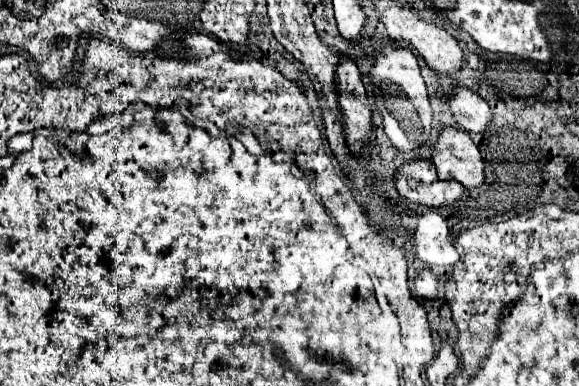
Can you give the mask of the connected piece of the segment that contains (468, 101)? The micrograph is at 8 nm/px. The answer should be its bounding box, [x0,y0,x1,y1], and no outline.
[450,86,494,132]

